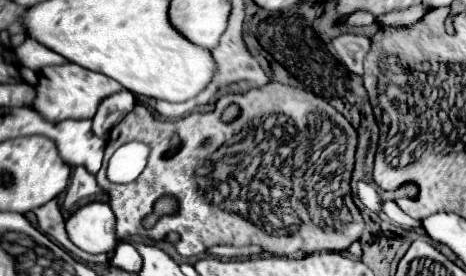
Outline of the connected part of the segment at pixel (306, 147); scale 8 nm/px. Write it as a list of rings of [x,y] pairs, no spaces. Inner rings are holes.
[[[272,82],[270,86],[266,84],[264,88],[256,88],[256,90],[252,90],[252,92],[222,96],[222,98],[216,102],[214,112],[210,112],[210,114],[192,112],[192,114],[188,114],[188,116],[184,116],[184,118],[180,118],[180,120],[158,120],[158,118],[154,118],[144,106],[134,106],[134,110],[128,112],[128,114],[122,118],[122,122],[118,122],[118,124],[114,126],[114,132],[110,134],[110,140],[108,140],[108,146],[106,146],[104,164],[102,164],[102,168],[98,170],[98,174],[96,174],[96,182],[98,182],[98,186],[100,186],[104,192],[108,192],[108,196],[110,196],[110,202],[108,202],[108,204],[110,204],[110,208],[114,210],[116,220],[118,220],[118,226],[116,226],[118,242],[124,242],[124,240],[128,240],[128,238],[132,238],[132,236],[144,236],[144,238],[148,238],[148,240],[158,242],[158,240],[164,240],[170,232],[178,232],[180,238],[178,238],[178,242],[174,244],[174,248],[176,248],[176,252],[178,252],[180,256],[184,256],[184,258],[204,254],[208,248],[212,248],[212,246],[222,246],[222,244],[230,244],[230,246],[258,244],[258,246],[262,246],[266,252],[276,254],[276,256],[290,256],[290,254],[294,254],[294,252],[298,252],[298,250],[304,250],[306,254],[316,254],[316,252],[344,252],[354,240],[360,238],[360,234],[362,234],[362,230],[364,230],[362,214],[360,214],[360,210],[356,208],[356,204],[354,204],[354,200],[352,200],[352,196],[350,196],[350,174],[352,174],[352,168],[354,168],[354,152],[356,152],[356,130],[350,126],[350,122],[348,122],[346,118],[342,118],[340,112],[336,112],[336,110],[334,110],[328,102],[324,102],[322,98],[312,98],[312,96],[308,96],[306,92],[298,90],[298,88],[284,86],[284,84],[274,84],[274,82]],[[228,104],[236,104],[236,106],[240,108],[240,116],[238,116],[236,120],[232,120],[232,122],[222,122],[220,116],[222,116],[224,108],[226,108]],[[174,134],[180,136],[180,144],[182,144],[182,146],[180,146],[180,150],[178,150],[174,156],[166,158],[166,148],[168,148],[170,138],[172,138]],[[132,140],[140,140],[140,142],[146,142],[146,144],[150,146],[150,156],[148,156],[146,170],[144,170],[134,182],[130,182],[130,184],[112,184],[112,182],[108,182],[108,180],[106,180],[106,166],[108,166],[110,156],[112,156],[122,144],[132,142]],[[162,196],[172,196],[172,198],[176,198],[176,202],[178,202],[178,212],[172,214],[172,216],[160,216],[158,224],[154,224],[150,230],[146,230],[146,228],[142,226],[142,218],[148,216],[148,214],[152,214],[152,208],[154,208],[156,200],[162,198]]]

